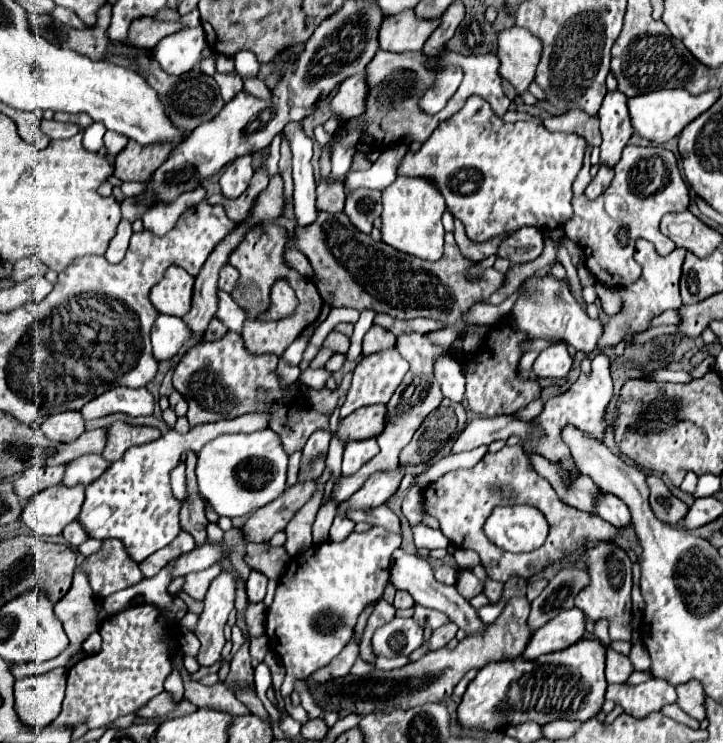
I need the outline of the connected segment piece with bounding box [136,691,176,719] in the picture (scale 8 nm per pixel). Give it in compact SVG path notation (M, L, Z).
M164 691L164 693L160 693L158 697L154 697L146 707L138 709L138 711L136 711L136 717L142 717L142 719L154 719L154 717L172 713L174 707L176 707L176 703L174 703L174 701L170 699L170 695Z

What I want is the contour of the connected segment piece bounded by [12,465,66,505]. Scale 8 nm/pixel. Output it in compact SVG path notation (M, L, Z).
M58 465L58 467L30 467L28 471L24 471L20 477L16 477L12 481L12 487L16 491L16 495L22 499L20 503L26 505L34 493L40 493L46 487L56 485L62 479L66 465Z

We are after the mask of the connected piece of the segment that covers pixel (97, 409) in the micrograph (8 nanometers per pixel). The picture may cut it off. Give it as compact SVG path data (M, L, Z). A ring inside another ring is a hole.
M146 387L110 389L102 393L102 397L96 397L94 401L86 403L80 409L86 421L112 415L112 413L126 413L130 417L138 417L138 415L152 415L152 411L154 411L154 397L148 393Z

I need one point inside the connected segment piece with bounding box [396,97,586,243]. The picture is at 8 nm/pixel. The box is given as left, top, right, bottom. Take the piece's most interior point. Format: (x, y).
(495, 176)

